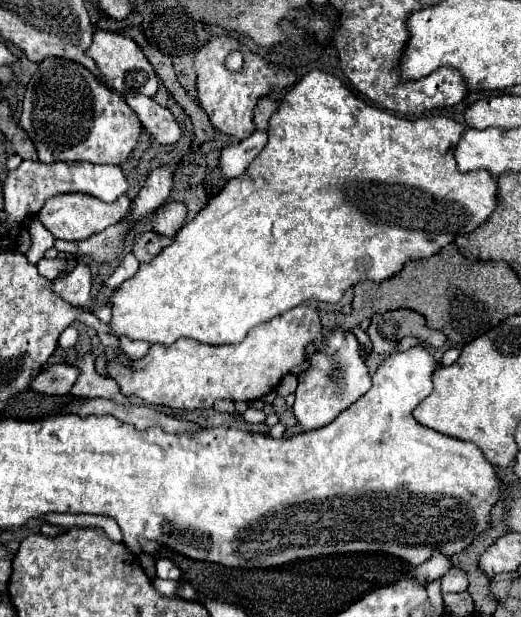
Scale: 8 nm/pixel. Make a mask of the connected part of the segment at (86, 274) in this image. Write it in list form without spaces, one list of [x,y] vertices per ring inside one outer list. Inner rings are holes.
[[[78,264],[70,276],[66,276],[62,282],[52,282],[52,290],[64,298],[66,302],[70,302],[72,306],[78,308],[90,308],[102,322],[110,322],[110,308],[104,302],[96,302],[90,296],[90,288],[92,288],[92,274],[88,270],[86,264]]]

